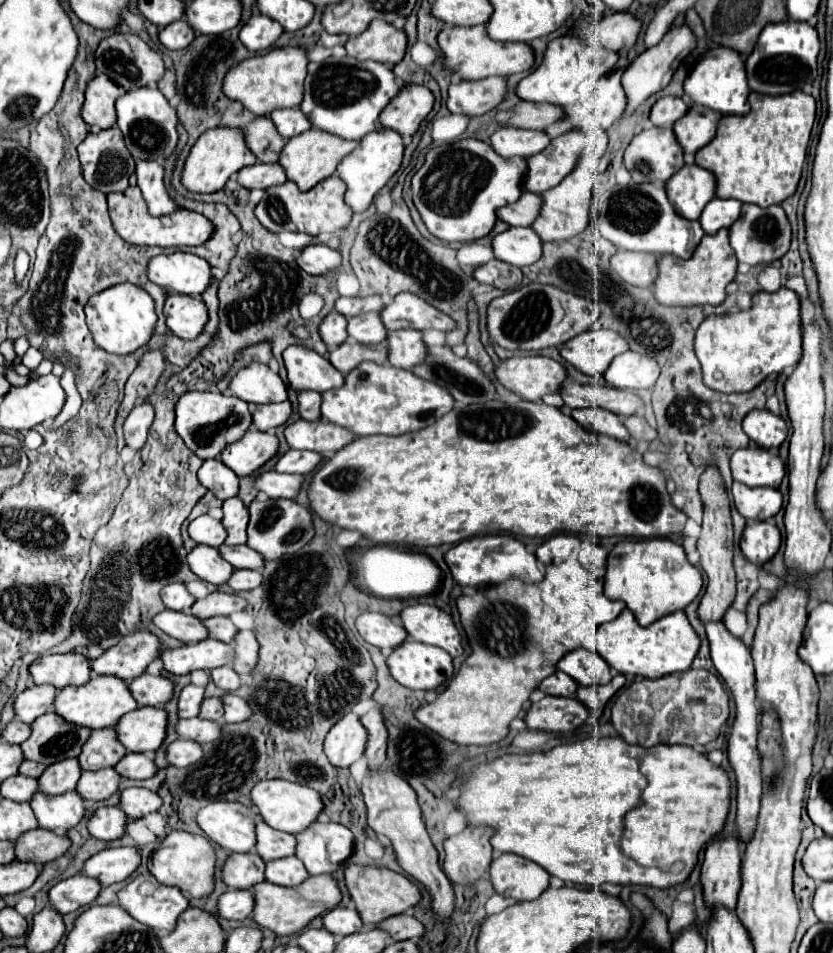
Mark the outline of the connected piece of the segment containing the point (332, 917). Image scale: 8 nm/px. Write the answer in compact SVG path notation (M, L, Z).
M336 906L322 916L322 924L336 936L346 936L362 930L362 920L352 906Z

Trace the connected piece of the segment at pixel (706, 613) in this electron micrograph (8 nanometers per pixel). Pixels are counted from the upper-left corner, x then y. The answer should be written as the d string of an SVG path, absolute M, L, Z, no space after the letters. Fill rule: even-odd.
M714 466L706 468L706 472L700 476L700 496L704 502L704 522L702 522L702 532L698 538L698 552L700 552L700 566L708 576L708 588L700 600L698 618L706 624L706 622L720 622L736 596L736 576L732 566L734 540L732 540L730 502L726 496L724 482Z

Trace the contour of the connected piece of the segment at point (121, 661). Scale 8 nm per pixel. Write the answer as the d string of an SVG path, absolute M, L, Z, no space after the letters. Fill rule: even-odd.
M134 630L124 636L120 644L108 648L100 658L92 660L90 668L96 674L118 676L128 684L140 676L154 658L160 656L158 646L160 642L154 634L148 630Z

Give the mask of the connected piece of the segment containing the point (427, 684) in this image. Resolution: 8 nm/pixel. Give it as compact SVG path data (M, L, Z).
M404 640L386 662L392 678L412 690L434 690L454 674L448 652L414 640Z

